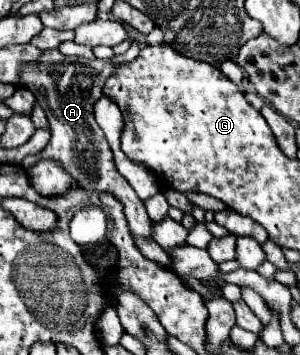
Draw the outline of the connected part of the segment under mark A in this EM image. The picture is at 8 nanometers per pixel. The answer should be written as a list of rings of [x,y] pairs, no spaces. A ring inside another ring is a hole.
[[[59,49],[43,51],[35,65],[21,67],[19,87],[31,89],[35,93],[39,105],[43,107],[49,125],[51,125],[51,141],[39,155],[29,155],[23,159],[25,169],[31,169],[39,159],[59,161],[61,167],[85,189],[111,193],[117,201],[123,203],[125,219],[133,235],[151,237],[151,219],[145,211],[143,201],[135,195],[127,179],[117,171],[113,151],[105,139],[105,133],[95,121],[93,105],[103,95],[103,83],[117,69],[117,65],[109,59],[81,59],[67,57]]]

